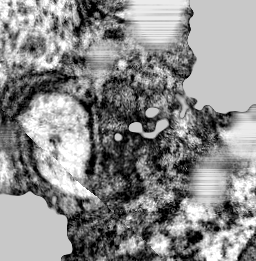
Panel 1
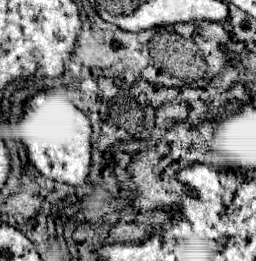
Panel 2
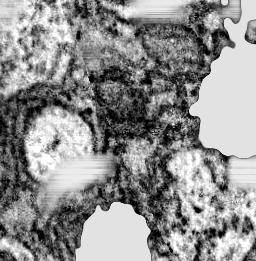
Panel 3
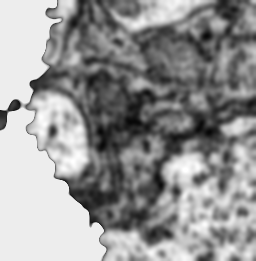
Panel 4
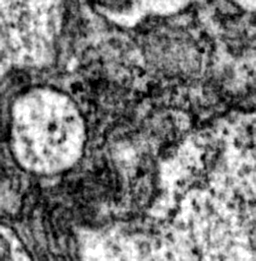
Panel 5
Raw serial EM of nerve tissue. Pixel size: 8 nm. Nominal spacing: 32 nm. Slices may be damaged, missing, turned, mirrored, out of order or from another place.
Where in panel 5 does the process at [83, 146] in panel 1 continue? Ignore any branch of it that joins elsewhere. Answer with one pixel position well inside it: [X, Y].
[47, 136]

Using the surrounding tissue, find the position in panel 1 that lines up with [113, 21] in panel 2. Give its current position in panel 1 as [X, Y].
[108, 14]

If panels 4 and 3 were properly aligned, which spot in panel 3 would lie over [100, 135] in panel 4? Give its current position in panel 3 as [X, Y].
[103, 145]

